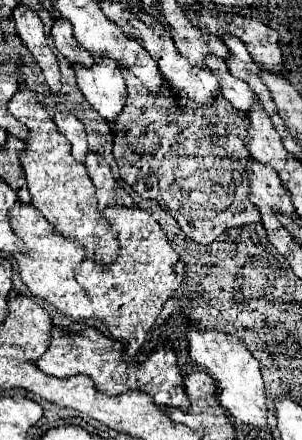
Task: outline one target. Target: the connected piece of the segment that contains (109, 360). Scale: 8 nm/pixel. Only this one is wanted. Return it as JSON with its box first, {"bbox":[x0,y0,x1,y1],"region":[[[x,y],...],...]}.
{"bbox":[35,328,189,410],"region":[[[51,328],[51,344],[47,352],[35,362],[37,368],[49,376],[57,378],[69,378],[77,374],[87,374],[93,378],[99,392],[105,394],[123,394],[127,390],[141,390],[147,392],[159,406],[177,406],[181,410],[187,410],[189,400],[185,396],[185,386],[171,384],[171,382],[155,382],[155,354],[161,352],[161,348],[147,354],[145,346],[141,352],[137,352],[135,358],[131,358],[125,350],[125,344],[105,336],[103,332],[95,328],[87,328],[81,334],[69,334],[61,328]]]}

